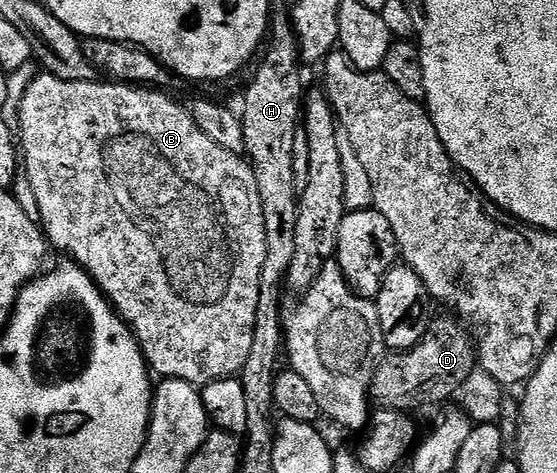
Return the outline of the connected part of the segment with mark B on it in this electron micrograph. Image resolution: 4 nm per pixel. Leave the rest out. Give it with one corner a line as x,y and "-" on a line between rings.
41,72
34,78
33,83
27,88
23,96
23,104
19,112
21,128
19,131
19,150
23,155
23,174
28,178
31,188
35,188
35,200
39,200
39,212
41,213
40,225
43,233
52,249
66,250
68,257
83,267
93,277
97,286
105,293
106,298
112,304
117,315
129,325
133,335
137,338
141,350
145,353
145,360
149,363
150,371
162,379
178,378
184,382
192,382
194,386
203,388
209,382
218,382
221,378
232,378
240,375
243,364
247,364
247,352
251,352
251,336
255,332
255,308
259,308
259,276
263,272
263,260
267,256
267,232
263,224
263,204
259,204
259,188
255,188
255,176
248,161
240,154
232,154
226,148
215,144
214,140
208,138
199,130
195,120
184,105
172,102
162,91
157,88
138,88
128,84
118,84
112,80
94,80
91,82
65,82
57,79
53,74

